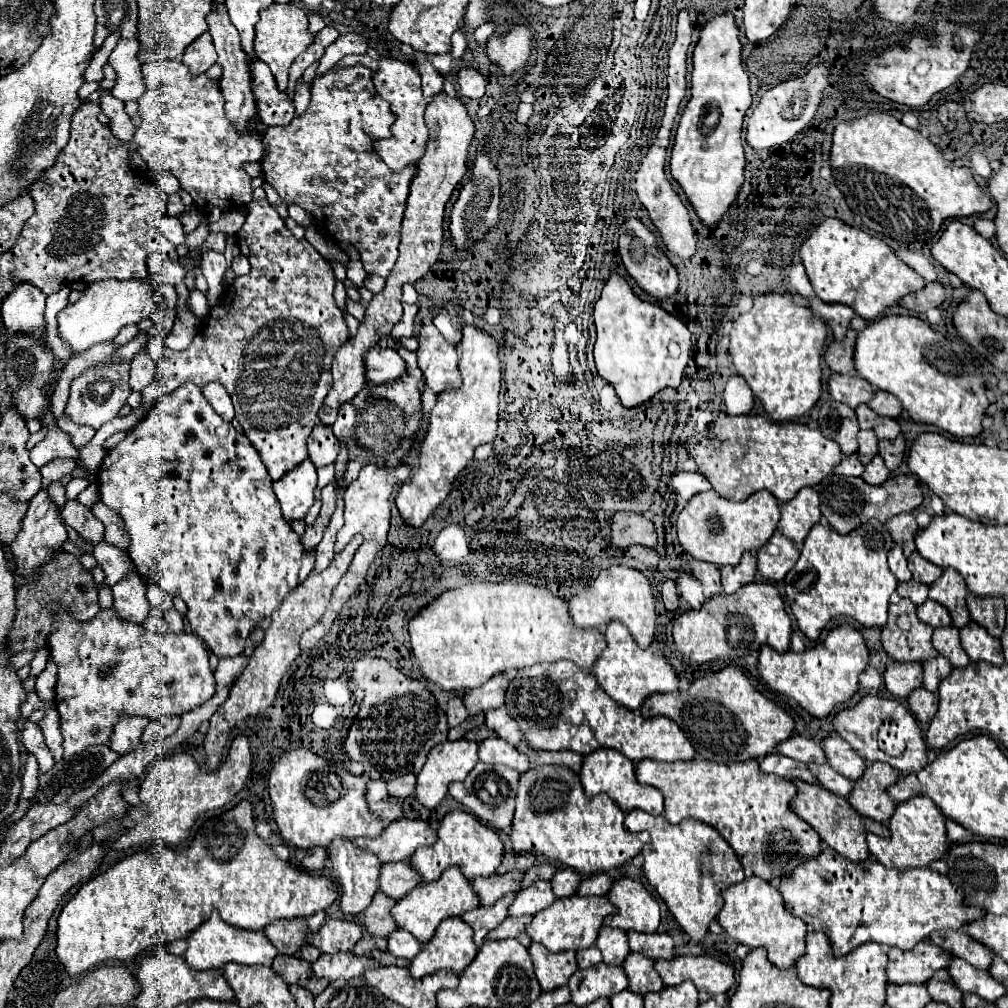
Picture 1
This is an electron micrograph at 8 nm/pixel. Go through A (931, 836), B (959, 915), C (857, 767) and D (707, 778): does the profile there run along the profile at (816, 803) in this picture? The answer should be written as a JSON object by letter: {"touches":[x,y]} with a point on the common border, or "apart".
{"A":{"touches":[867,845]},"B":{"touches":[844,856]},"C":"apart","D":{"touches":[801,817]}}

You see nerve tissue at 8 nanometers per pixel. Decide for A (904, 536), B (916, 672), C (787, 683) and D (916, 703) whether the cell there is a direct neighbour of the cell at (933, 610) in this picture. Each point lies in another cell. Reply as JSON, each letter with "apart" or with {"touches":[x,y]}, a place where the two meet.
{"A":"apart","B":"apart","C":"apart","D":"apart"}

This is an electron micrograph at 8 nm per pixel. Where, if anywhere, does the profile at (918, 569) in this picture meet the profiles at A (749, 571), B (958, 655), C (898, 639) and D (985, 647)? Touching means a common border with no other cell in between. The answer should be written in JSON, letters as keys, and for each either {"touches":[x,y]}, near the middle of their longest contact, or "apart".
{"A":"apart","B":"apart","C":"apart","D":"apart"}

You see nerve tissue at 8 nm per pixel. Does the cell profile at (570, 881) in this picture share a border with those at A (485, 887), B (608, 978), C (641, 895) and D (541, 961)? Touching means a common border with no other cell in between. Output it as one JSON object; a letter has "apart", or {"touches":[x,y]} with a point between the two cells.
{"A":"apart","B":"apart","C":"apart","D":"apart"}

